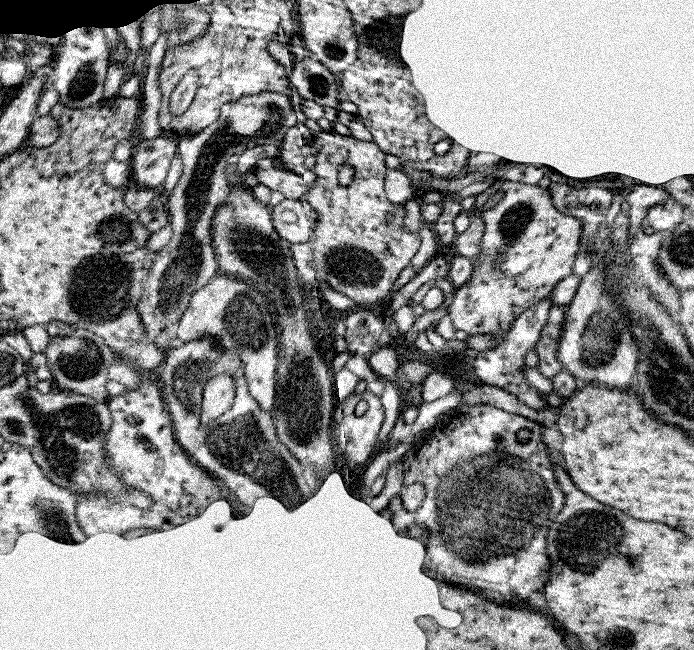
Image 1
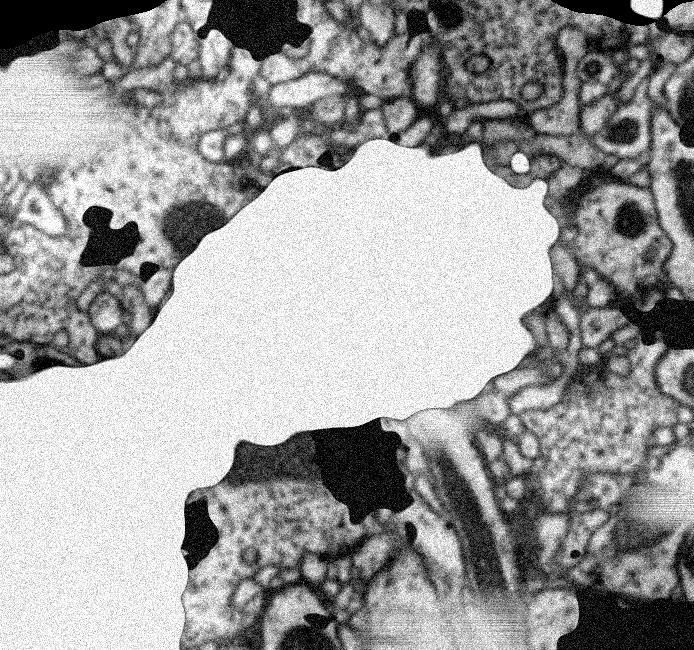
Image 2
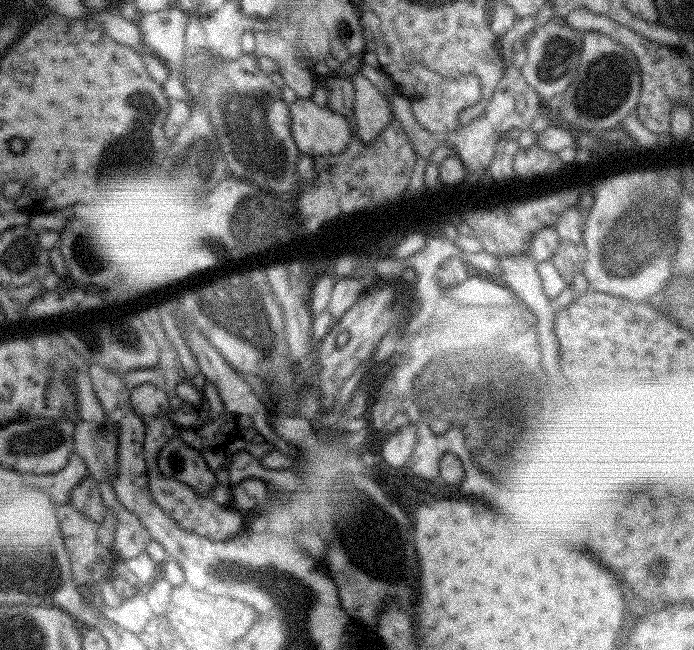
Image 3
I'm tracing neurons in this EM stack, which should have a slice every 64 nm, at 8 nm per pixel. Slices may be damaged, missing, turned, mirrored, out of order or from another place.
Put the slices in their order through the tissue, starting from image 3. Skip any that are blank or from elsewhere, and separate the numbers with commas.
3, 1, 2

